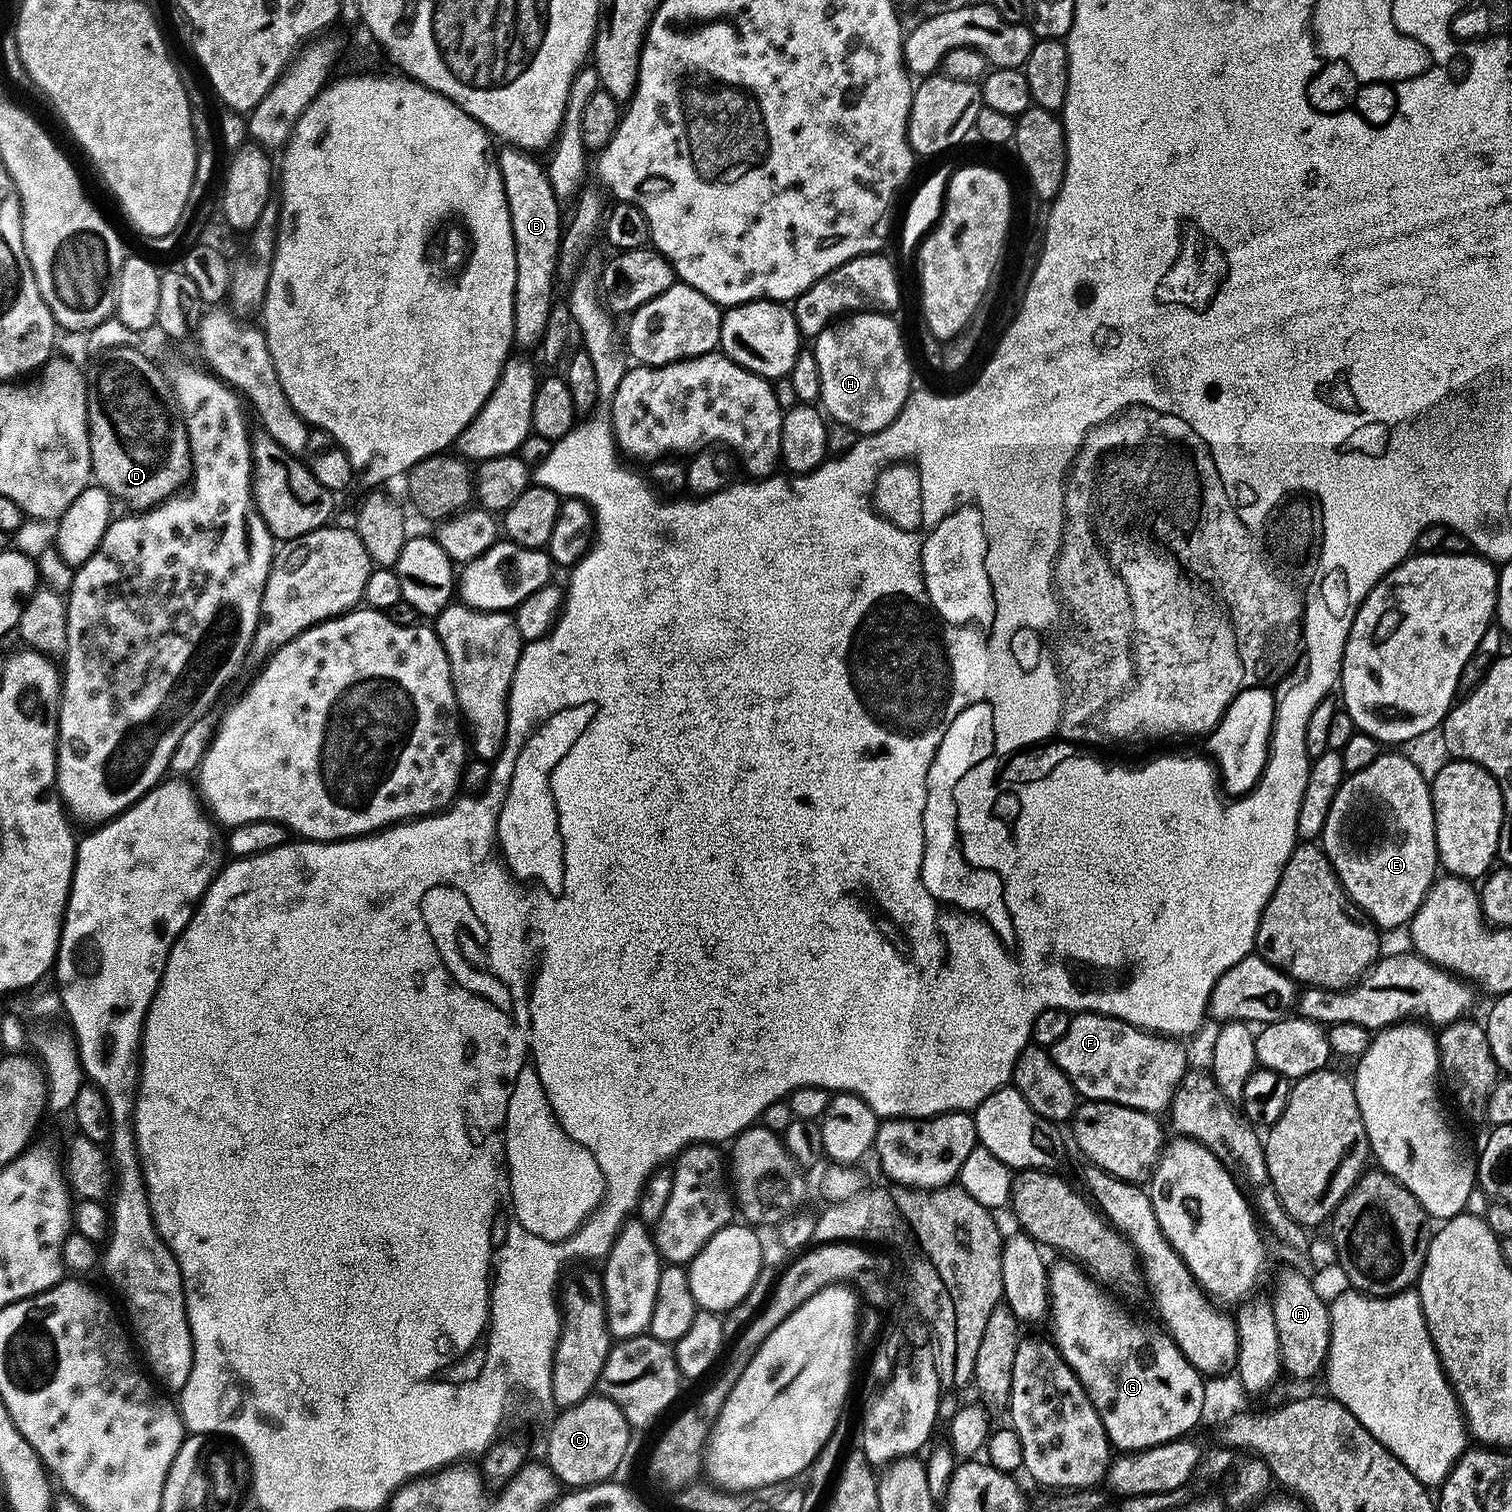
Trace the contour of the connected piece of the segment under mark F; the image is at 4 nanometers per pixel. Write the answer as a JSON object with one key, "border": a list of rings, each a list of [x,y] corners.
{"border":[[[1096,1012],[1073,1015],[1070,1030],[1066,1030],[1062,1042],[1055,1044],[1050,1053],[1053,1062],[1066,1074],[1085,1101],[1101,1100],[1112,1104],[1112,1016],[1100,1016]]]}

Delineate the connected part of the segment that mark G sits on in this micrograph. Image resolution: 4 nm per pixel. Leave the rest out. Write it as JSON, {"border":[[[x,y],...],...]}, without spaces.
{"border":[[[1068,1258],[1061,1261],[1061,1264],[1053,1263],[1048,1273],[1048,1284],[1052,1288],[1050,1325],[1052,1324],[1052,1332],[1056,1335],[1054,1343],[1088,1391],[1089,1398],[1104,1423],[1111,1447],[1120,1454],[1149,1452],[1152,1448],[1185,1439],[1196,1427],[1200,1428],[1206,1402],[1206,1380],[1180,1353],[1176,1341],[1159,1327],[1156,1329],[1148,1324],[1139,1324],[1108,1293],[1111,1291],[1089,1276],[1079,1264]]]}

